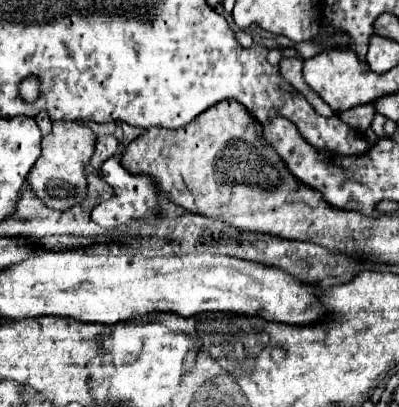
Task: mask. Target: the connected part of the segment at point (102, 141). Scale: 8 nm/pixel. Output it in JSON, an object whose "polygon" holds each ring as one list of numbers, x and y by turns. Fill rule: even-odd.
{"polygon":[[101,136,97,138,97,146,95,146,95,154,91,158,91,166,93,166,93,174,99,174,101,164,111,158,119,148,119,140,115,136]]}

